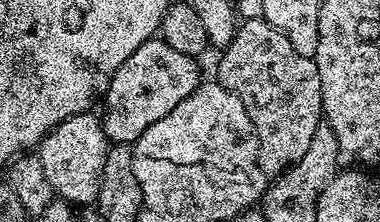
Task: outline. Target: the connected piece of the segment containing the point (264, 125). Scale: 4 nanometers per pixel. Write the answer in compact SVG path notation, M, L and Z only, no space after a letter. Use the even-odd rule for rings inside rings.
M262 17L247 19L238 24L231 44L222 50L223 57L219 61L217 82L229 93L233 93L245 105L245 113L249 113L249 121L253 125L255 135L259 139L259 167L267 177L279 177L288 167L293 166L301 157L305 157L305 149L309 149L309 141L313 141L313 133L321 126L323 119L323 98L321 97L321 73L317 69L314 58L297 53L293 45L273 25L269 25Z

